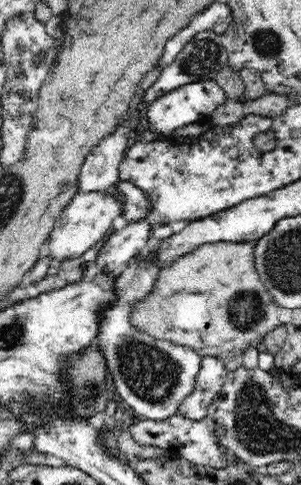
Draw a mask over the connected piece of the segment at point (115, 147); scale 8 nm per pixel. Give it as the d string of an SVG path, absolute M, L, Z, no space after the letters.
M129 120L120 125L98 143L84 157L77 179L77 192L107 193L113 190L119 181L118 167L123 159L123 151L127 149Z

